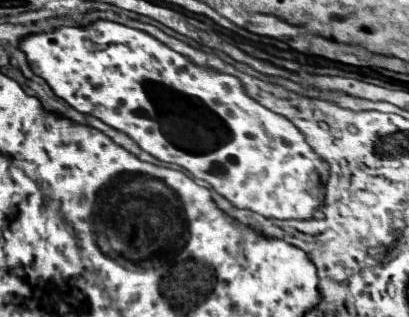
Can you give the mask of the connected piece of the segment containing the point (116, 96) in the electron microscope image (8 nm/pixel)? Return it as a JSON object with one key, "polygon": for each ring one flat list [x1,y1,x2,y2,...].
{"polygon":[[96,19,94,23,90,23,86,27,84,25,78,25,78,27,56,27,54,31,32,33,32,35,20,39,20,51,26,55,26,61,28,61,30,69,32,69,32,73,36,73,38,77,42,77,50,85,50,89,54,91,54,95,60,97,60,99,64,99,72,109,76,109,80,113,86,113,86,115,92,115,92,117,104,121,106,125,110,125,112,129,128,135,142,151,150,153,158,161,180,165,188,173,192,173,192,177,204,179,206,183,210,183,214,187,216,193,220,193,224,199,228,199,232,203,232,207,236,207,236,209,248,209,248,211,260,213,262,217,268,217,268,219,300,219,300,221,324,219,324,213,320,209,324,205,324,185,326,185,326,181,330,177,330,165,320,155,316,155,310,149,310,145,306,143,304,133,288,117,278,115,278,113,266,109,256,99,252,99,250,95,246,95,244,85,242,85,242,81,238,77,222,73,222,71,212,69,212,67,196,65,188,57,176,53,174,49,170,49,162,41,154,39,152,35,148,35,146,31,132,29,128,25,106,21,106,19]]}

